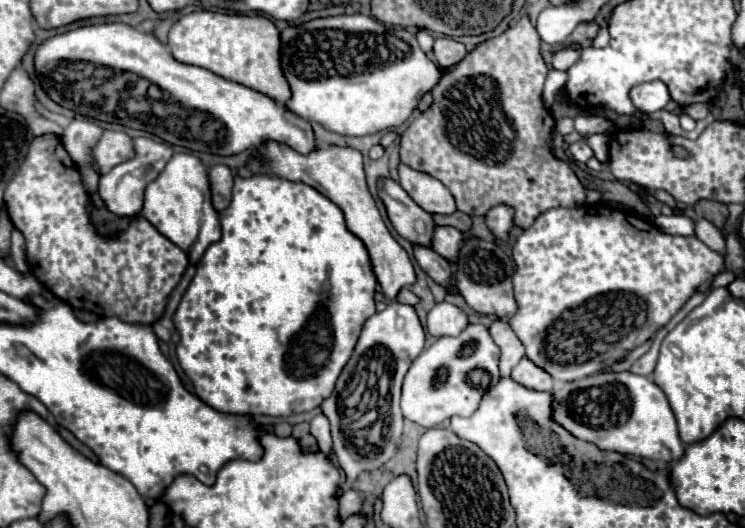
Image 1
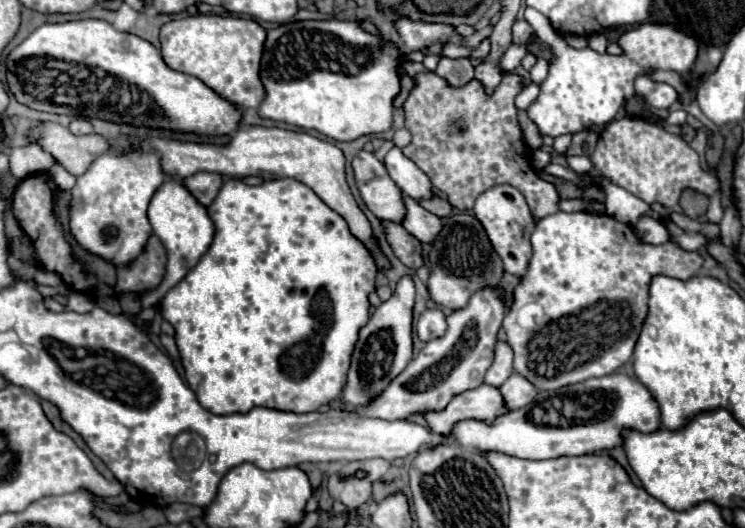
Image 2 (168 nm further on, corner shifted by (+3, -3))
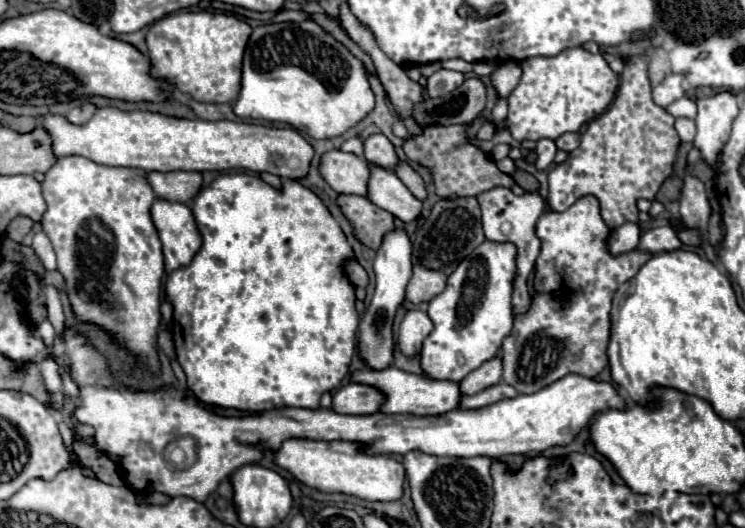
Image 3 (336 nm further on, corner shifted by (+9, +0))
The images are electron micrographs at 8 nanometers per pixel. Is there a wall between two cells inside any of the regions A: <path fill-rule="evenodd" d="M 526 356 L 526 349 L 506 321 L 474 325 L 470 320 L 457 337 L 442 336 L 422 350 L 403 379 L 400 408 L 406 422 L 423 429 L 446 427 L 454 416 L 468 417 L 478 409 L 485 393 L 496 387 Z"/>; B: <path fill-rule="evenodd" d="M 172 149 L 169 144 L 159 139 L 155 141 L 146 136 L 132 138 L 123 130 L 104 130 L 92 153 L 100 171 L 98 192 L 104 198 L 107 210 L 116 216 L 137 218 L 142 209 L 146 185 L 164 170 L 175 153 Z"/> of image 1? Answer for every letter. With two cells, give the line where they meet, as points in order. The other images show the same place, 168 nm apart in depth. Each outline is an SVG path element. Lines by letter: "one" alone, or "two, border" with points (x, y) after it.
A: two, border (488, 325), (489, 335), (500, 350), (498, 367), (503, 377)
B: two, border (133, 138), (134, 155), (116, 164), (108, 172), (100, 173)

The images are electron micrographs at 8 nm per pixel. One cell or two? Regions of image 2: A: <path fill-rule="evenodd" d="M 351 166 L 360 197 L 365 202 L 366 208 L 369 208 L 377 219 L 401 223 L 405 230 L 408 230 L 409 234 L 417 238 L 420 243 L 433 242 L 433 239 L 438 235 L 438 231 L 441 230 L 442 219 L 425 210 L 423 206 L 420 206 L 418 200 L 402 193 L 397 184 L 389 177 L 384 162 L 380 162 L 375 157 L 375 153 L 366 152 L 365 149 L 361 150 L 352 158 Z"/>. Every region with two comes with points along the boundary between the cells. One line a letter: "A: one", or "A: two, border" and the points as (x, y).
A: two, border (402, 193), (402, 208), (401, 222)

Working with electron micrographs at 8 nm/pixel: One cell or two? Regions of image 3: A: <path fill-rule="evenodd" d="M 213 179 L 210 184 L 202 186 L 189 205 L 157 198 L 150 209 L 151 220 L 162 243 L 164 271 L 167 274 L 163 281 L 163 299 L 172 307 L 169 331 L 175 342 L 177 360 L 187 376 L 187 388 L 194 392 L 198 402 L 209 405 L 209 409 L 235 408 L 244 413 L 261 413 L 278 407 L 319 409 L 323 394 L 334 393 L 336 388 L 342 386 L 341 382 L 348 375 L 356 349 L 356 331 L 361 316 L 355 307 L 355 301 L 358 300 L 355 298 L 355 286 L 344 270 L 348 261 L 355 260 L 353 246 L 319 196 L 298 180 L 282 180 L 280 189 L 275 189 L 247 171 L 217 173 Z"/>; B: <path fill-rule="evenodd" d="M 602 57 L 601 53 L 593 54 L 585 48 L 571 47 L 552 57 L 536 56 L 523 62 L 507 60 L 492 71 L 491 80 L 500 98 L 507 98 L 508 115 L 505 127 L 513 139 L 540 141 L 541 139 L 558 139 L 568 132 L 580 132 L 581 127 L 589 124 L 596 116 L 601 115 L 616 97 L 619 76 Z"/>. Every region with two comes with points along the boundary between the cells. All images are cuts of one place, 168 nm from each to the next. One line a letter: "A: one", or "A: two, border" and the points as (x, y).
A: two, border (189, 205), (199, 232), (199, 247), (189, 263), (177, 267), (167, 275)
B: two, border (520, 62), (519, 80), (507, 97)

